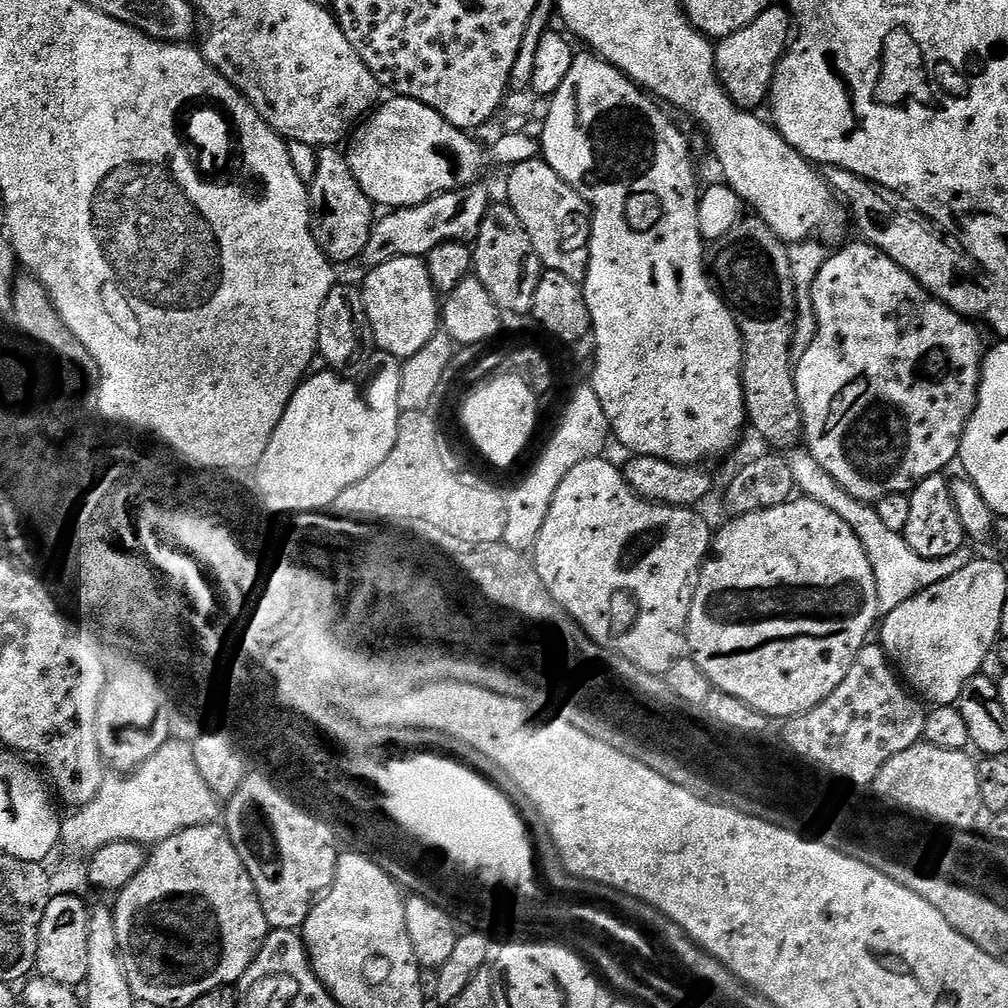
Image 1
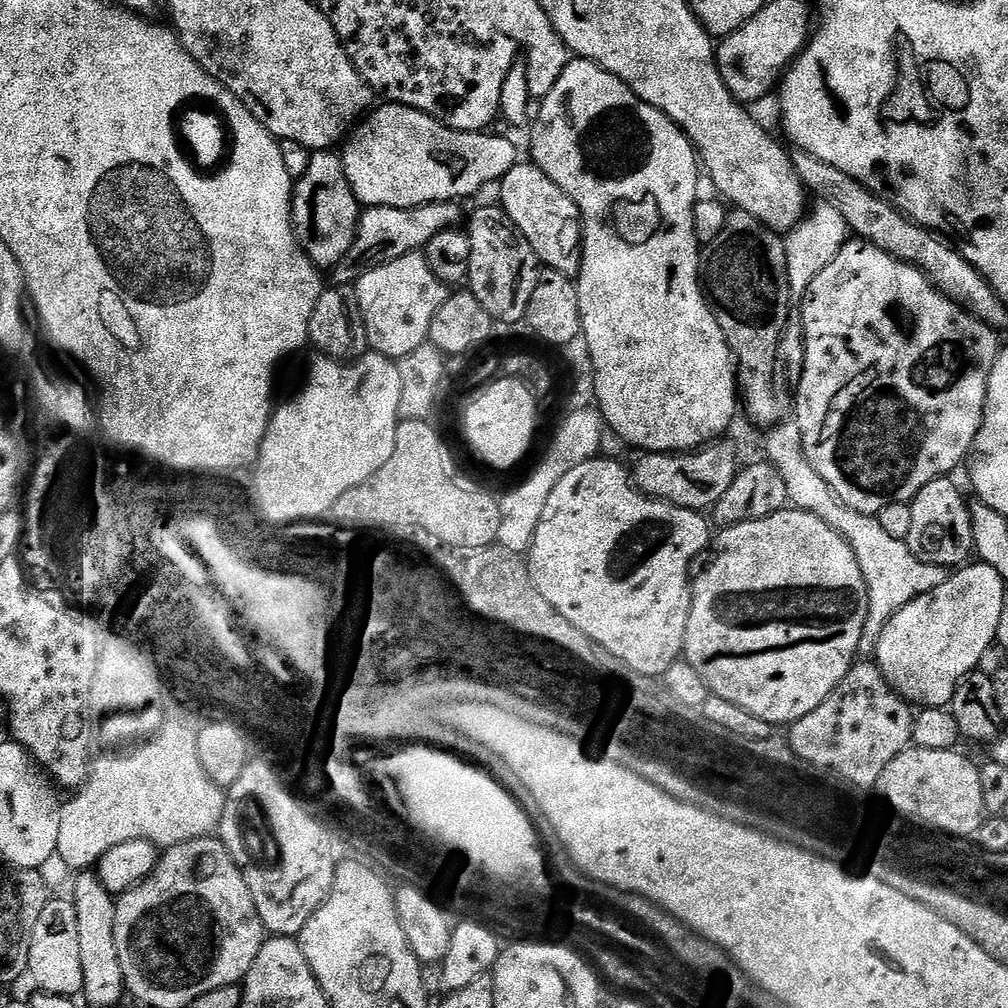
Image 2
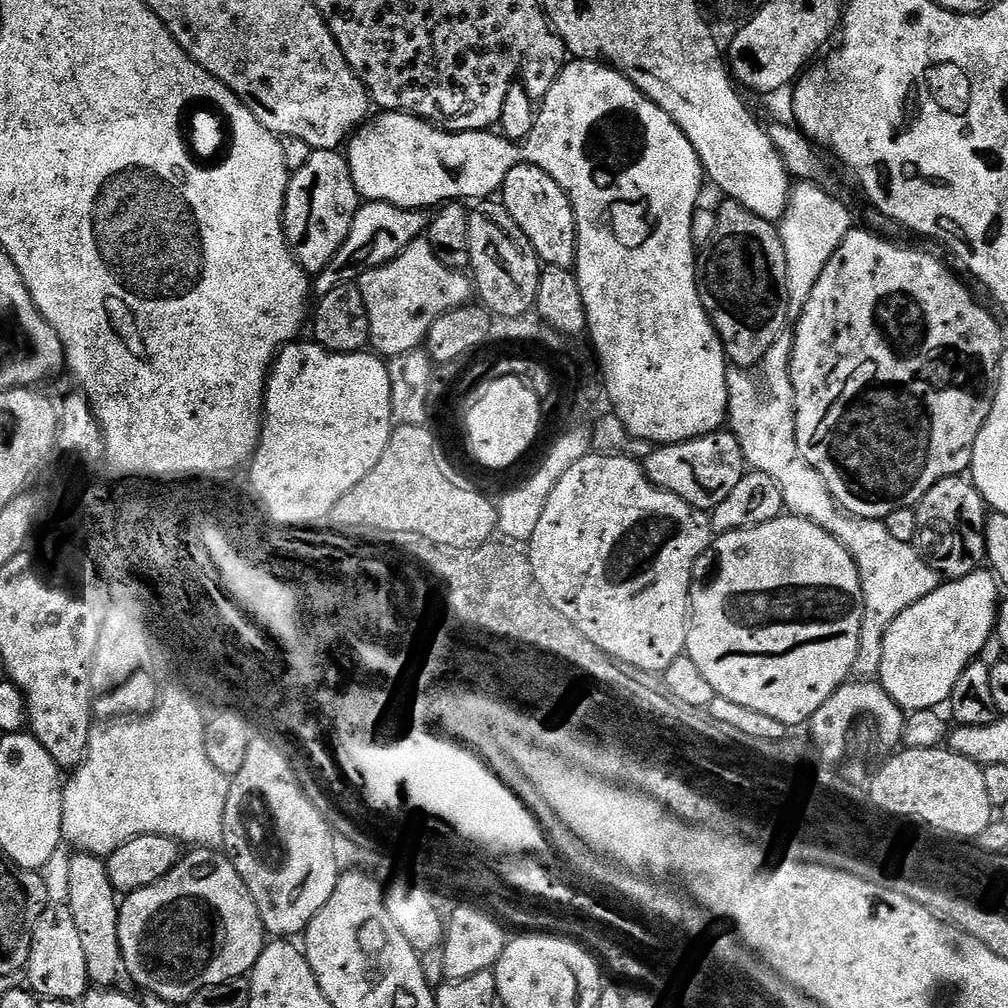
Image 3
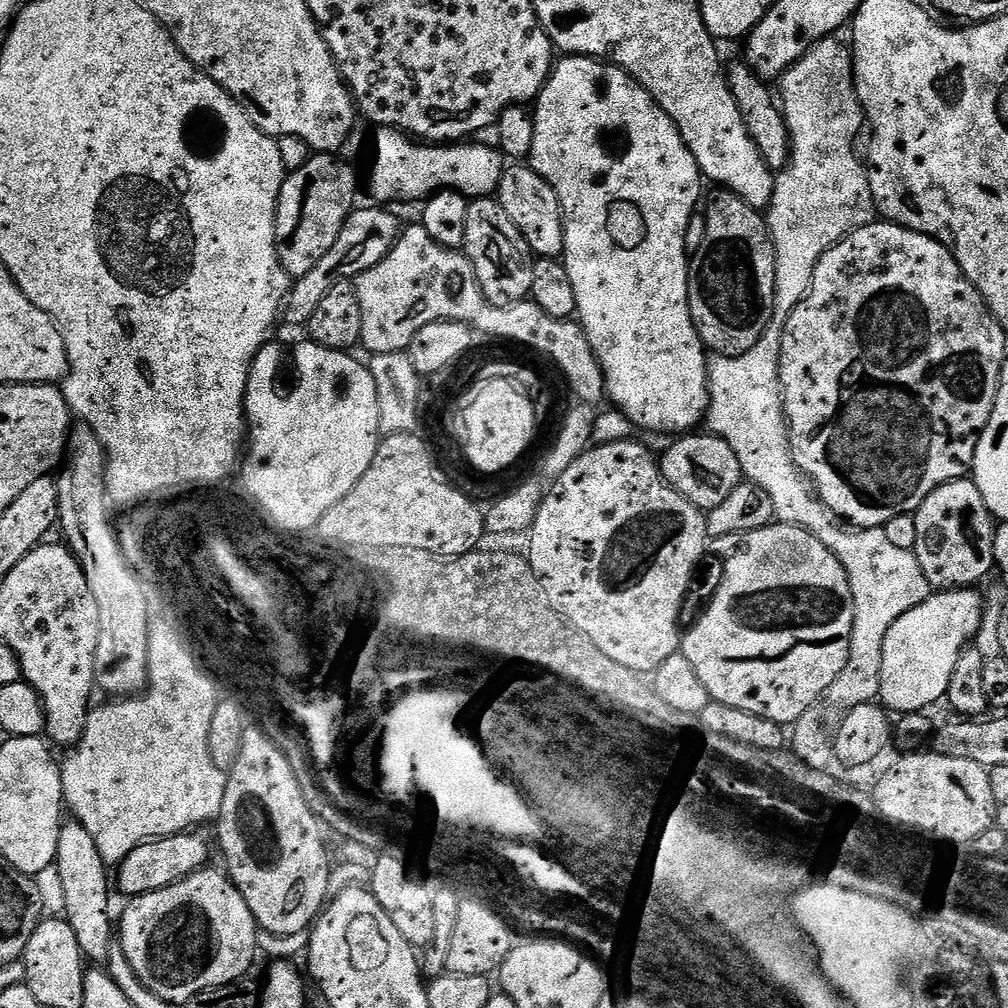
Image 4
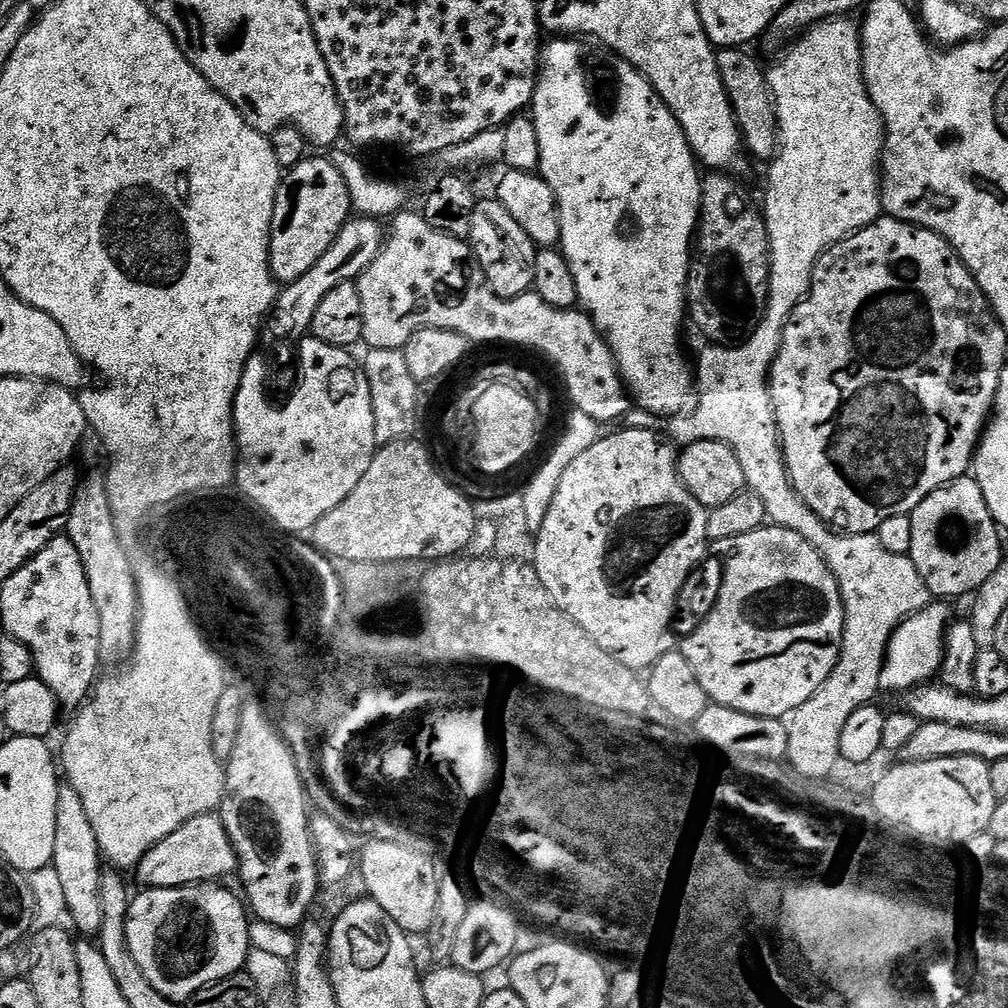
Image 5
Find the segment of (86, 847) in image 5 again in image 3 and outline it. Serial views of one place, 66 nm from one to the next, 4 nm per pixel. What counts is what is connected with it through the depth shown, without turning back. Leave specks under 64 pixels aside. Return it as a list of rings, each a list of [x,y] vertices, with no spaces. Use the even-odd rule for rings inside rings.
[[[80,852],[70,860],[70,888],[67,901],[70,914],[78,926],[78,935],[86,957],[86,974],[96,986],[112,986],[124,972],[122,946],[118,938],[120,921],[118,894],[108,877],[108,865],[101,857],[91,856],[89,852]]]

